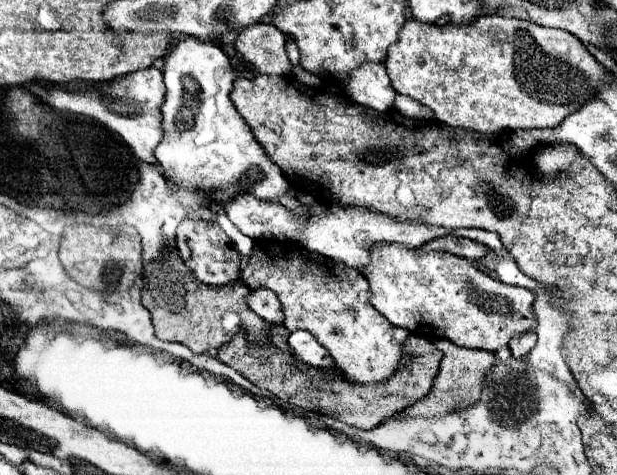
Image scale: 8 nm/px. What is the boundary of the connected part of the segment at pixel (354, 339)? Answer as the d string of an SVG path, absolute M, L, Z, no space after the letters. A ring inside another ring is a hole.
M283 243L255 245L255 249L249 257L249 263L241 273L243 283L247 287L273 289L285 311L285 327L289 331L305 329L305 331L313 333L317 337L317 341L331 353L337 367L343 371L343 375L347 379L357 381L357 383L379 383L379 381L387 379L397 369L397 363L401 359L403 341L411 333L407 331L407 335L405 335L405 329L391 325L375 307L371 307L369 287L367 287L367 281L361 275L361 271L343 265L343 261L335 261L335 259L327 259L323 255L319 257L315 253L309 253L299 245L289 245L293 249L285 251L283 255L273 255L273 253L281 253L279 247L287 247L287 245L283 245Z

